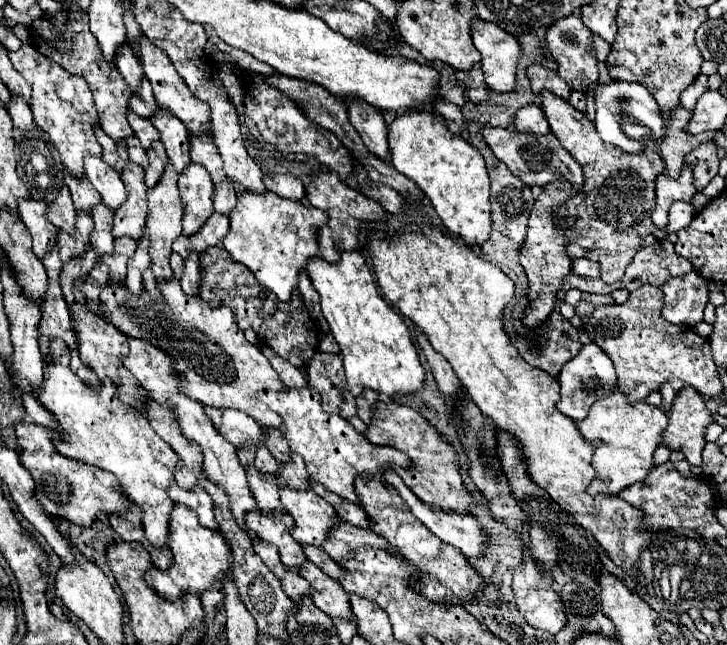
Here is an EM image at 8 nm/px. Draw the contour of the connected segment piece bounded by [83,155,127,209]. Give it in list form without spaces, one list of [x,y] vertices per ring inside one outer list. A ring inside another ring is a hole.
[[[85,155],[83,163],[85,163],[85,175],[99,191],[103,203],[107,203],[111,209],[119,207],[119,203],[123,203],[123,199],[127,197],[127,191],[119,173],[111,165],[107,165],[101,157]]]

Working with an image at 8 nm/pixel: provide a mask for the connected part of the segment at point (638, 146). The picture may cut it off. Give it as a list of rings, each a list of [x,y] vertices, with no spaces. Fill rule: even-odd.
[[[595,81],[587,89],[593,91],[597,103],[595,127],[603,141],[621,147],[623,151],[641,151],[641,149],[657,149],[659,139],[663,137],[663,117],[659,115],[659,105],[653,95],[639,83],[629,81],[611,81],[601,83]]]

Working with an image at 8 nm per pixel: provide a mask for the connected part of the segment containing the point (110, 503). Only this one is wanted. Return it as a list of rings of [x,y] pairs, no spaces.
[[[19,421],[15,423],[15,435],[19,443],[19,459],[23,467],[31,473],[35,481],[35,497],[45,511],[69,519],[75,525],[91,525],[99,513],[121,515],[127,509],[129,501],[111,473],[87,463],[67,459],[51,447],[51,435],[55,435],[53,429]]]

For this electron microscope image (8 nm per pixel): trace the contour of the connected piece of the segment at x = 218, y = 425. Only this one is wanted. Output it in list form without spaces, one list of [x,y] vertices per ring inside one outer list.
[[[203,405],[203,411],[211,419],[213,427],[235,447],[241,447],[247,441],[253,441],[255,445],[263,445],[263,439],[265,439],[263,429],[265,427],[255,423],[243,411],[215,409],[215,407],[207,407],[207,405]]]

